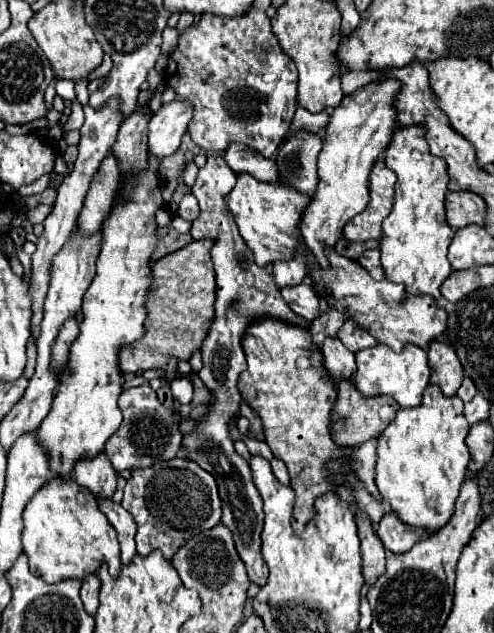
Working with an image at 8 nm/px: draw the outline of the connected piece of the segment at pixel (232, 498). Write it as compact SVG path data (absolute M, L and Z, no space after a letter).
M207 156L207 164L199 170L197 182L191 188L191 192L197 196L199 206L201 206L201 214L193 222L193 228L191 228L191 236L195 240L201 240L201 238L215 240L215 246L211 250L211 258L213 258L215 274L217 274L217 302L215 302L215 320L217 322L213 322L209 336L205 338L205 342L201 346L203 370L199 372L199 378L205 382L205 386L209 390L215 392L217 400L211 406L209 414L205 418L197 420L197 430L183 438L183 446L189 454L189 458L195 460L203 470L213 474L213 478L217 480L219 496L223 502L221 522L233 532L239 556L243 558L243 562L247 566L249 580L257 582L259 586L265 586L269 570L267 570L267 564L263 562L263 556L261 556L263 500L261 500L259 492L255 490L249 464L241 456L237 456L237 452L233 448L233 440L229 438L229 432L227 432L227 422L233 416L239 416L241 394L237 390L237 378L239 378L239 372L243 372L247 368L245 352L241 346L247 328L261 318L275 318L275 320L295 324L301 328L307 328L307 322L305 322L305 318L295 314L287 306L287 302L283 302L271 266L263 266L263 268L255 266L253 254L247 248L247 244L243 242L243 238L235 226L235 220L231 218L231 214L227 214L227 208L223 202L225 194L229 194L233 186L235 186L235 172L225 164L225 160L221 156Z

